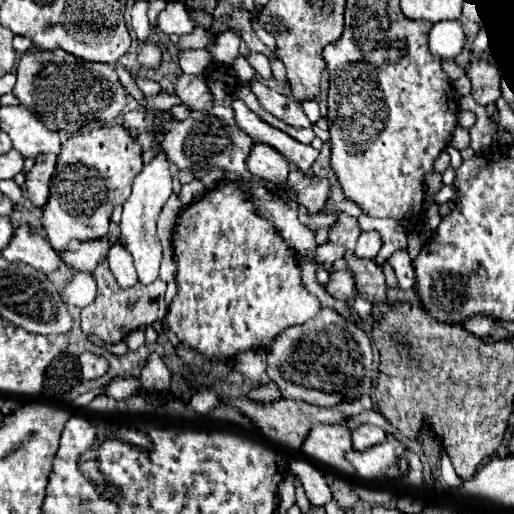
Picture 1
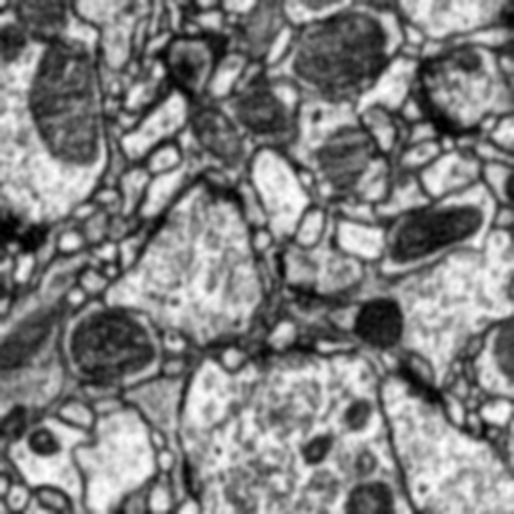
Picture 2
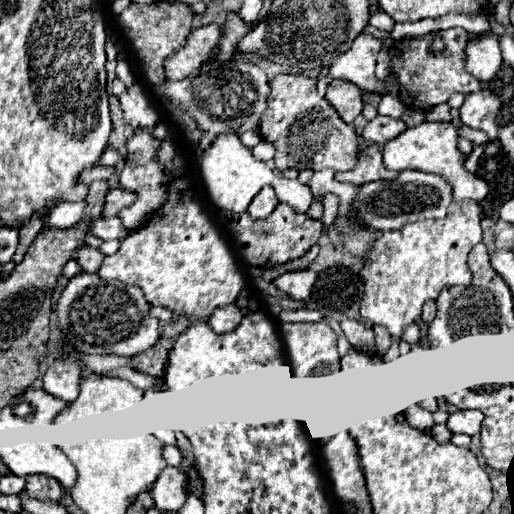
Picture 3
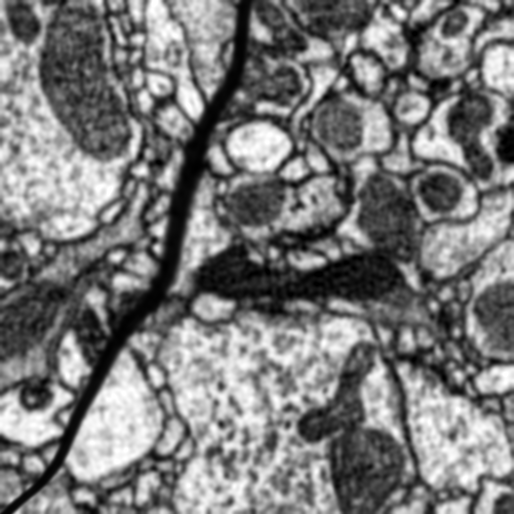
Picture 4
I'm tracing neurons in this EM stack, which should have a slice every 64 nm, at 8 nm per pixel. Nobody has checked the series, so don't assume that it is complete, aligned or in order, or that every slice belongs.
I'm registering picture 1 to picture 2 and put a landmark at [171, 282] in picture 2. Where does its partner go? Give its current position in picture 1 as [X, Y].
[253, 297]

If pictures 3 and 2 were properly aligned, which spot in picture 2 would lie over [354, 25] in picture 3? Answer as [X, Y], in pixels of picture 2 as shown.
[385, 47]

